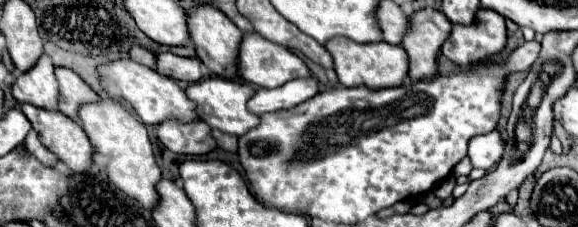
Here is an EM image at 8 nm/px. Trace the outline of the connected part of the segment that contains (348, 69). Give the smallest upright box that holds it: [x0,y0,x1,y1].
[325,38,409,88]

